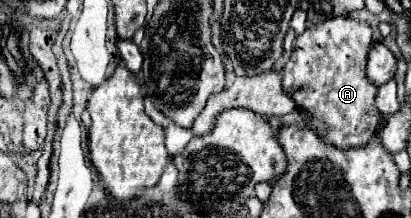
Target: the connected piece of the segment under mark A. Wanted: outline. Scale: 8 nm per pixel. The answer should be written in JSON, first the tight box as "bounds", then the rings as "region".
{"bounds":[284,17,380,149],"region":[[[336,17],[310,25],[300,33],[294,41],[294,51],[284,65],[284,91],[300,109],[308,111],[318,121],[318,135],[340,149],[368,143],[380,123],[380,111],[374,105],[376,87],[364,77],[370,47],[372,29],[368,23]]]}

